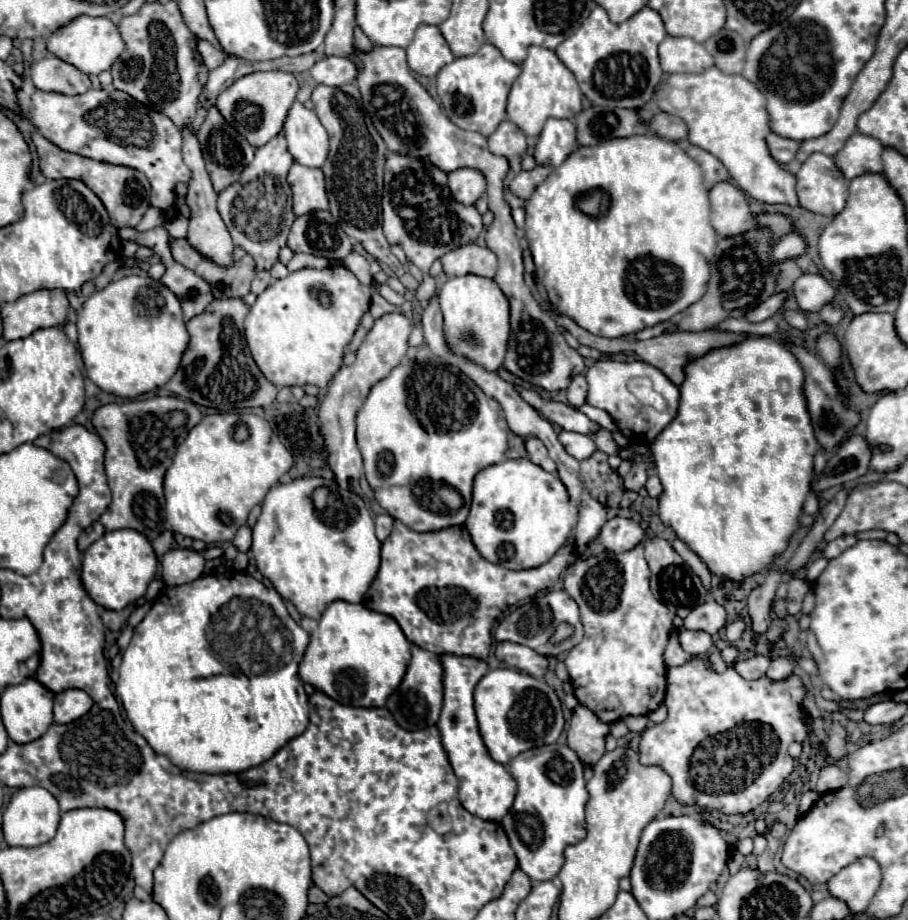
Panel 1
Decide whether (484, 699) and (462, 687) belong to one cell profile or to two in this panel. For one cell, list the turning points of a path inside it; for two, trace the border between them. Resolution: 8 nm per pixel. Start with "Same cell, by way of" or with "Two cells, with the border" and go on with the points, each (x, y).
Two cells, with the border (492, 667), (475, 686), (474, 709), (478, 720), (479, 732), (489, 751), (489, 756), (495, 762), (506, 765)

